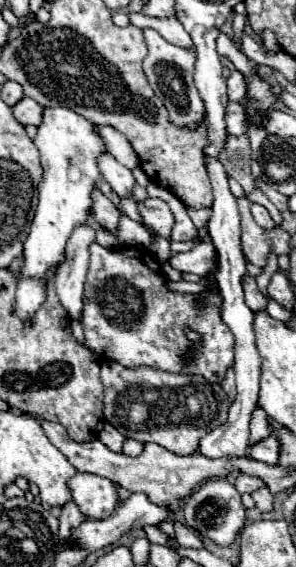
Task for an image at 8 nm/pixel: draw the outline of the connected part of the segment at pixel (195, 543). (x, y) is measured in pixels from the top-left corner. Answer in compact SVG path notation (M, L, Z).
M181 523L175 525L175 539L181 547L191 547L191 549L203 547L203 539L199 539L199 535L195 535L195 531L191 531L189 527L185 527Z

